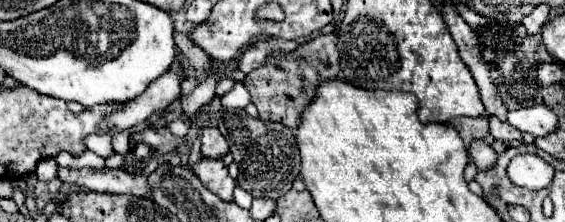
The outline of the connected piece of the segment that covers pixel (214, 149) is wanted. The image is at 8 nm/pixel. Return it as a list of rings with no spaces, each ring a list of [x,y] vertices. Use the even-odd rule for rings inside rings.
[[[204,127],[200,131],[200,141],[202,141],[202,157],[222,159],[228,153],[228,143],[216,127]]]

